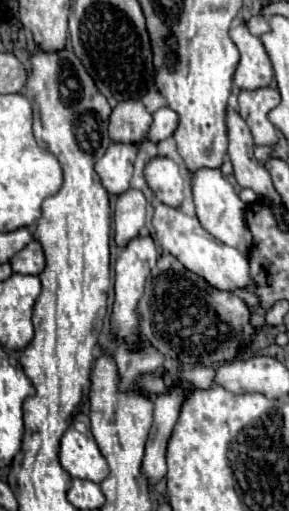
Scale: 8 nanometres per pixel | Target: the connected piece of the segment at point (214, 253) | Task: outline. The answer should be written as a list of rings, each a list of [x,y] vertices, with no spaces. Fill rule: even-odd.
[[[162,203],[156,205],[156,209],[154,209],[152,225],[154,225],[154,231],[156,231],[156,239],[160,241],[164,251],[172,253],[188,271],[204,277],[212,287],[224,289],[224,291],[234,291],[250,307],[252,325],[254,327],[262,327],[264,325],[264,317],[258,313],[260,307],[258,307],[258,297],[254,293],[254,281],[248,275],[248,259],[246,259],[246,255],[242,255],[234,247],[224,245],[214,235],[210,235],[206,229],[202,229],[198,217],[186,215],[186,213],[178,211],[178,209],[166,207]]]

